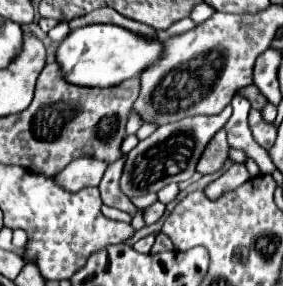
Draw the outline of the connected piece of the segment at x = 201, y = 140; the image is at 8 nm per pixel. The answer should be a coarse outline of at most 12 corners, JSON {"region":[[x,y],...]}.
{"region":[[215,116],[157,128],[127,154],[129,198],[189,180],[203,148],[225,126]]}

